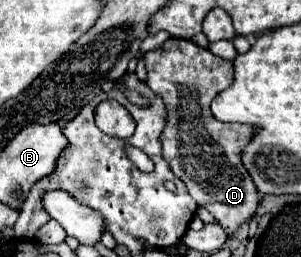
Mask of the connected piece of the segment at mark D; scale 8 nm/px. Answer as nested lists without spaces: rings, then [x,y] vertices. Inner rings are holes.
[[[171,38],[171,44],[163,44],[157,50],[145,54],[147,86],[157,92],[167,104],[167,126],[163,130],[163,156],[171,164],[175,176],[179,176],[191,198],[207,208],[227,234],[247,222],[257,206],[259,192],[241,164],[241,150],[249,144],[253,128],[247,124],[223,124],[211,110],[211,100],[233,82],[233,62],[211,54],[207,48],[199,48],[191,40]]]

